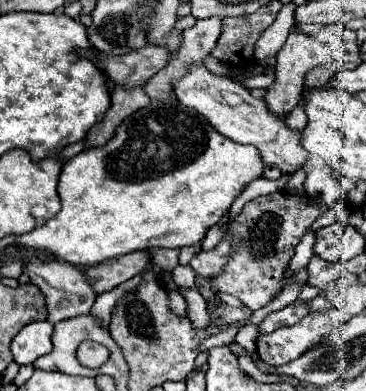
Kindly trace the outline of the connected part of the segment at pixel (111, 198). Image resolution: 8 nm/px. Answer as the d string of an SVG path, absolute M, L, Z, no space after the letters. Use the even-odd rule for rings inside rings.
M155 102L151 106L145 106L141 110L137 110L133 116L129 116L129 120L123 120L119 126L117 126L117 132L115 136L101 148L89 148L77 156L73 156L69 162L65 162L63 170L61 170L61 176L59 176L59 198L61 198L61 210L51 218L47 220L41 228L29 232L29 234L23 234L19 236L19 242L21 246L27 246L31 250L37 250L37 252L47 252L49 256L53 256L55 260L63 260L67 264L73 264L73 266L97 266L101 262L107 262L107 260L115 260L119 256L125 256L125 254L131 254L131 252L137 252L137 250L149 250L149 248L183 248L183 246L195 246L197 242L203 240L205 232L217 224L221 220L221 216L229 210L229 206L233 204L233 200L237 198L237 194L245 188L247 182L255 180L257 176L261 176L263 172L263 160L261 160L261 154L259 150L255 150L253 146L245 146L245 144L237 144L229 138L225 138L223 134L217 134L217 130L203 118L199 116L193 108L187 108L187 106L179 106L177 102Z

